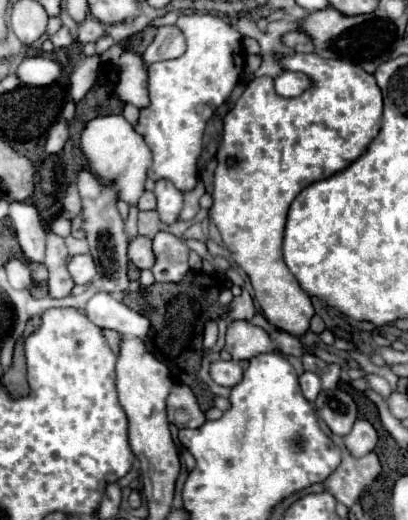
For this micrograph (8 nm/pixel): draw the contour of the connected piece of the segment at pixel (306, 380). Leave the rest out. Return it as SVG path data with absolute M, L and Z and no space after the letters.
M304 373L300 377L300 387L308 401L314 401L318 397L318 393L322 391L322 383L320 383L320 377L316 377L316 373Z

